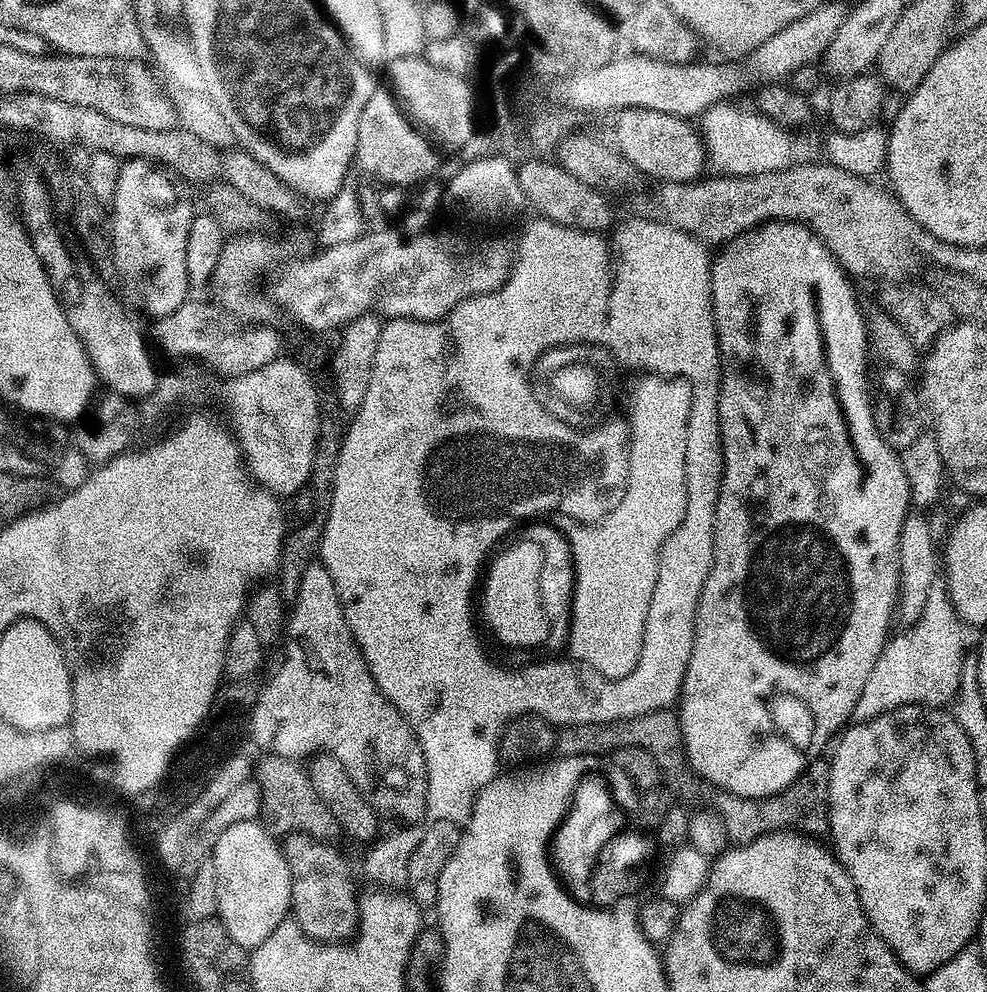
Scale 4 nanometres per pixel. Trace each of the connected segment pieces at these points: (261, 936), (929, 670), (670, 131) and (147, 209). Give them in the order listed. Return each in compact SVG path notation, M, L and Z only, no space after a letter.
M256 820L234 822L227 830L222 830L218 842L210 853L214 862L214 870L218 874L218 917L221 926L246 950L262 946L283 920L289 919L292 906L292 883L290 882L290 866L284 857L283 847L274 839L263 823Z
M938 578L934 586L930 586L930 595L926 597L922 618L900 631L904 632L897 636L895 633L878 654L874 670L870 670L870 678L866 678L862 694L858 694L851 723L861 724L873 720L907 704L938 708L951 705L955 701L966 653L966 628L950 602L950 594L943 579Z
M625 108L615 117L616 141L618 151L635 166L637 173L653 176L656 182L673 184L690 184L701 179L700 171L706 168L706 153L701 133L692 128L687 119L674 114L658 114L658 110L642 110L641 108Z
M125 159L118 168L116 195L110 201L116 280L123 299L151 318L174 314L190 296L188 231L194 209L183 187L185 185L173 179L163 167L146 160Z

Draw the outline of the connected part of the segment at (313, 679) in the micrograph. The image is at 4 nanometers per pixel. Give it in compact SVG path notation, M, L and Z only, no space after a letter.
M313 562L306 570L306 574L302 574L302 582L298 586L298 594L290 608L290 615L286 620L286 639L283 641L282 648L285 648L284 661L280 664L280 669L272 676L272 681L265 688L259 689L256 697L256 704L252 707L252 718L250 721L250 736L256 739L256 744L260 748L265 748L265 753L274 756L287 756L289 758L311 757L318 752L328 752L334 758L338 758L338 762L342 762L342 766L346 766L346 770L352 777L356 779L356 785L362 790L366 790L366 795L373 805L385 817L393 816L394 819L400 820L396 822L416 822L412 820L424 820L428 807L426 806L426 794L428 793L428 775L426 774L426 762L424 755L420 749L420 744L416 740L416 735L412 733L412 727L408 725L398 709L384 697L382 690L378 690L378 686L374 682L374 678L370 674L370 670L364 661L364 655L360 652L360 645L356 643L356 636L350 630L350 626L344 617L344 611L340 605L338 598L338 590L334 586L334 578L330 578L330 570L326 570L323 564Z

